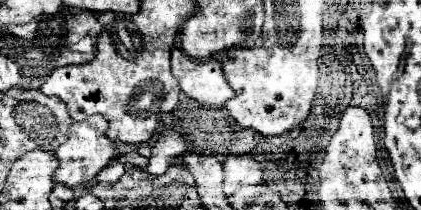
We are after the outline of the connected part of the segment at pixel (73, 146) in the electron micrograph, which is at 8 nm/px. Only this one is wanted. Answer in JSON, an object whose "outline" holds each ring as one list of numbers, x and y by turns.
{"outline":[[91,115,85,121,75,121,71,125,69,139,63,145,59,145,59,151,55,151,55,155,61,159,59,173,55,173,55,181,65,183,67,187,89,185,93,177,101,169,105,169,115,157,115,143,105,135,105,131,107,131,107,121,103,119,103,115]]}

